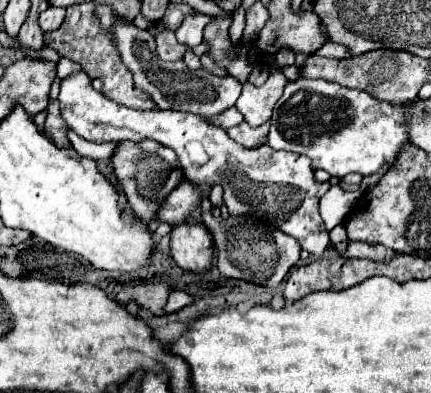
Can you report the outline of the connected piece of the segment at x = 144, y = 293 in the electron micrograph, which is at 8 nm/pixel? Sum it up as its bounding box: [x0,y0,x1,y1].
[116,283,170,315]

